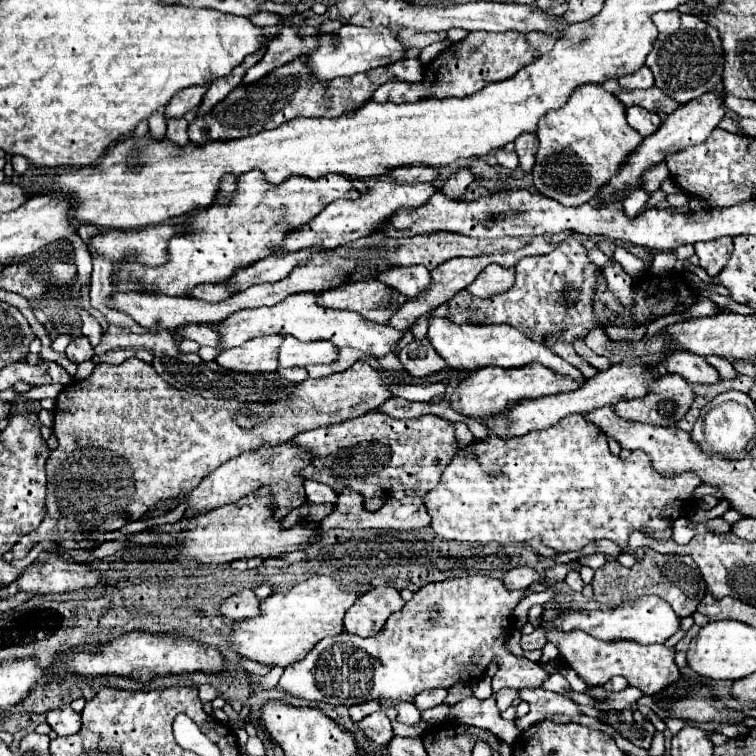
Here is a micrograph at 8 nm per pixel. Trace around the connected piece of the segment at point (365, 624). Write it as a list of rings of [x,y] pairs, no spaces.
[[[378,586],[362,594],[344,616],[344,630],[362,638],[374,636],[382,630],[392,612],[398,612],[406,602],[400,592],[390,586]]]

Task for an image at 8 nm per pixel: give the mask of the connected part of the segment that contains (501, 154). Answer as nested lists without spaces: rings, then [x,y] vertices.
[[[498,150],[496,152],[496,160],[498,164],[502,164],[504,168],[510,168],[510,170],[516,170],[520,164],[518,164],[518,156],[514,152],[506,152],[506,150]]]

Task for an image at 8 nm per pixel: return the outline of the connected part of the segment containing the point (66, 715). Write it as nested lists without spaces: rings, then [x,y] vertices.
[[[60,706],[48,712],[48,724],[58,736],[70,736],[80,730],[80,714],[72,710],[72,706]]]

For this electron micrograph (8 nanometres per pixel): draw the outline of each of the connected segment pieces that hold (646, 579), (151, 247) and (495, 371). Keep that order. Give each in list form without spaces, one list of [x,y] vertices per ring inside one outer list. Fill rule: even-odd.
[[[648,550],[644,560],[636,562],[632,568],[624,568],[618,562],[606,562],[602,568],[596,570],[594,582],[594,600],[606,604],[606,606],[618,606],[626,598],[638,598],[644,594],[654,594],[666,600],[672,610],[684,618],[692,616],[696,612],[696,606],[700,604],[702,596],[706,594],[706,584],[700,576],[698,566],[690,556],[668,556],[668,554],[658,554],[654,550]]]
[[[158,224],[158,226],[140,228],[140,230],[106,230],[90,240],[88,250],[110,258],[110,262],[114,262],[114,264],[134,260],[134,262],[140,262],[146,266],[160,266],[160,264],[166,264],[166,260],[170,258],[166,252],[168,240],[182,232],[188,232],[188,228],[182,228],[178,224]]]
[[[526,364],[522,368],[480,368],[480,370],[474,370],[464,382],[456,386],[450,398],[450,406],[464,416],[484,418],[496,412],[504,412],[506,408],[510,408],[512,404],[524,398],[540,398],[540,396],[570,392],[578,388],[582,388],[582,384],[566,376],[558,376],[556,372],[542,368],[542,364]]]

